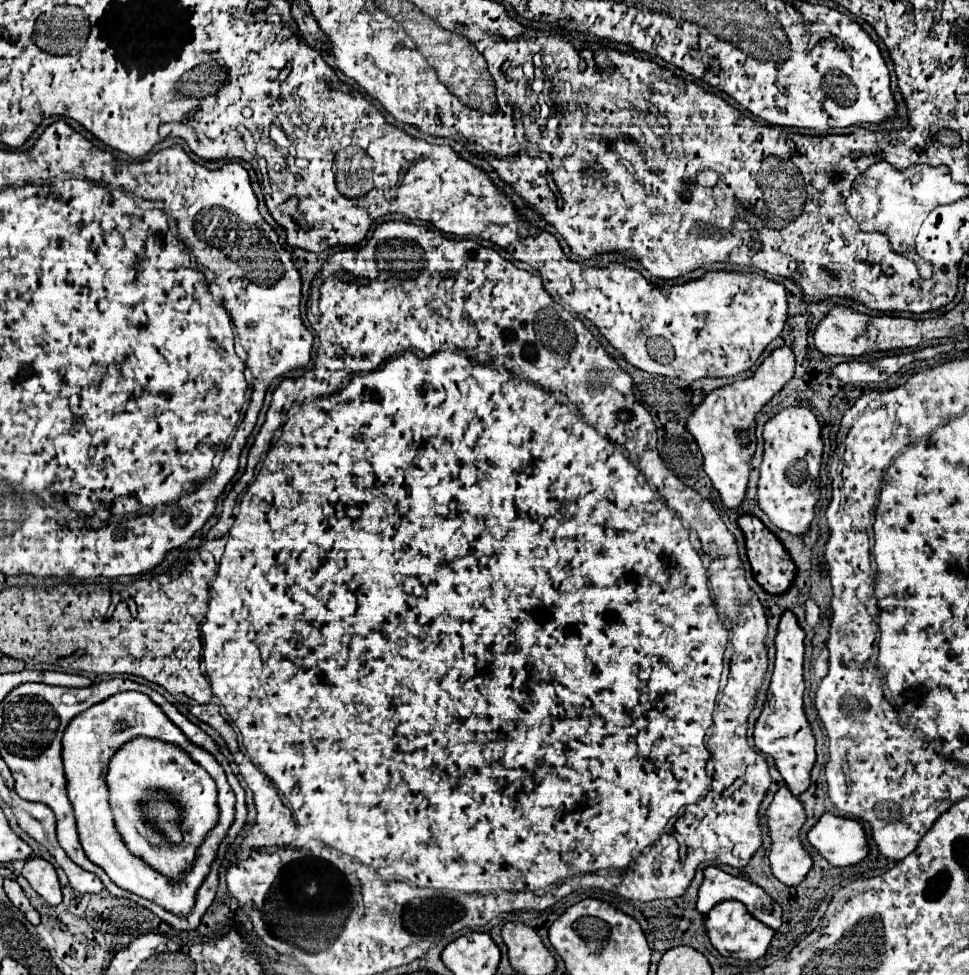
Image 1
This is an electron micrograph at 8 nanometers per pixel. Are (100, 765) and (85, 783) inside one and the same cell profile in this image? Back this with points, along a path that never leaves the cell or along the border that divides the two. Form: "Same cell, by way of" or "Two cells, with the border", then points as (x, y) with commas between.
Same cell, by way of (95, 774)

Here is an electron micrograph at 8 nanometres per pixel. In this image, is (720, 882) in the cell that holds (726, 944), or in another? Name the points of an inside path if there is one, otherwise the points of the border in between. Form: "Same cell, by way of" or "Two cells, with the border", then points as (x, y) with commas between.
Two cells, with the border (705, 916), (716, 905), (724, 901), (734, 900), (743, 903), (750, 912), (750, 915), (756, 917), (758, 921), (776, 930)

